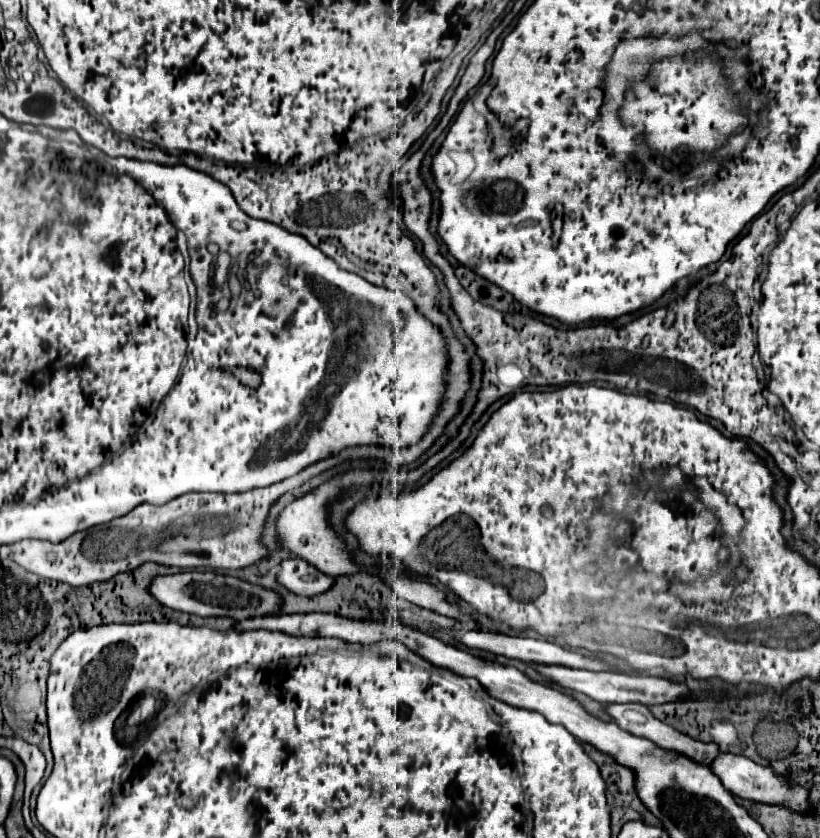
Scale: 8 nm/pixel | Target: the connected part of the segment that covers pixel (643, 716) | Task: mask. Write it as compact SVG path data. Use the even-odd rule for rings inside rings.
M604 704L604 710L608 716L620 724L622 730L628 730L634 736L642 736L652 740L656 746L672 752L680 752L700 764L710 764L712 758L718 754L716 744L704 744L698 740L692 740L690 736L680 734L672 726L660 722L650 714L650 710L644 704Z

